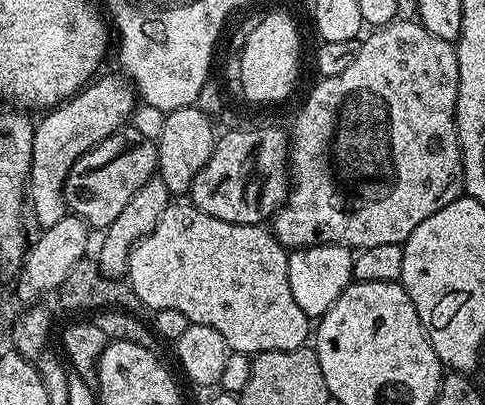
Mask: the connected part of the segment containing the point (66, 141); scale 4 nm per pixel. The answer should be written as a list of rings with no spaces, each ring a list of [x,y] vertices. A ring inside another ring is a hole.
[[[114,71],[108,77],[99,75],[83,86],[73,97],[67,98],[55,108],[46,110],[38,118],[33,135],[33,163],[29,186],[29,209],[35,212],[39,227],[57,223],[57,219],[68,216],[67,202],[63,199],[69,171],[81,155],[85,155],[97,143],[109,139],[118,129],[124,128],[134,118],[137,94],[131,78]]]

